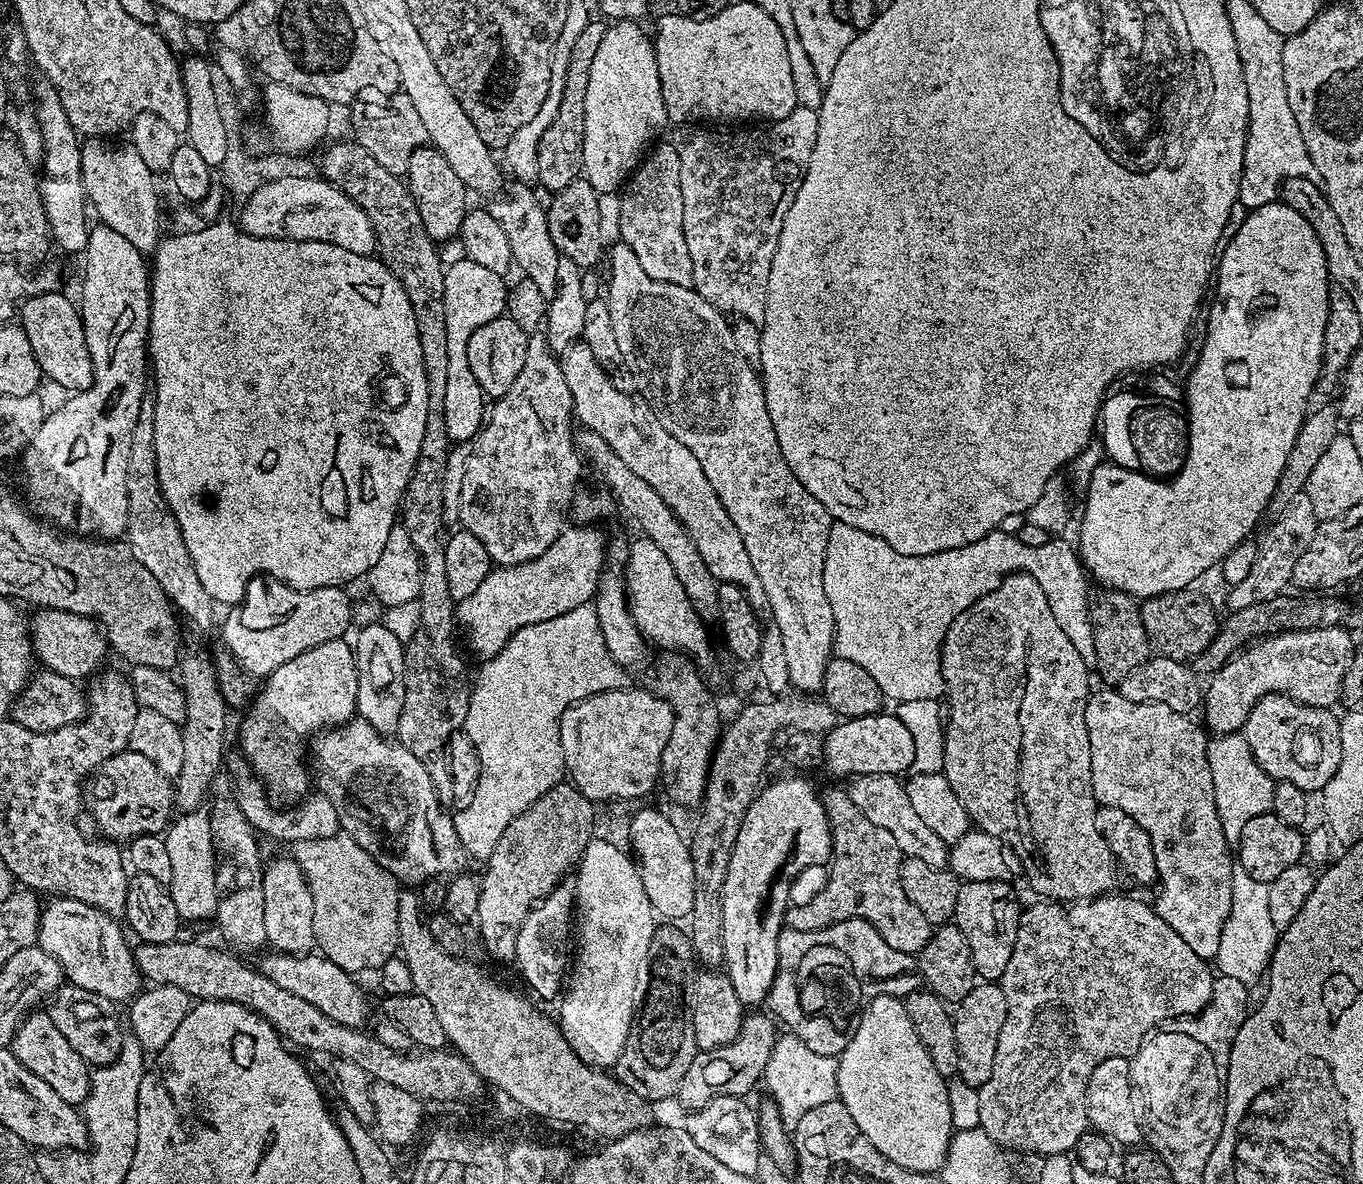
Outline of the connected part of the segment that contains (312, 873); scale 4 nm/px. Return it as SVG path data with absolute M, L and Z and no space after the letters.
M345 834L326 839L306 841L299 845L298 861L308 879L308 888L312 891L314 902L315 943L319 951L344 972L355 974L367 968L379 970L387 960L397 955L398 924L396 910L398 908L397 889L392 889L394 879L382 866L373 863L370 854L360 849L357 842Z

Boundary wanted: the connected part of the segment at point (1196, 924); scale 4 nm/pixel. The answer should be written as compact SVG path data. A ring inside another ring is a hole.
M1093 691L1089 695L1084 715L1090 740L1093 797L1105 808L1117 808L1122 814L1130 814L1148 836L1160 884L1160 897L1154 903L1156 915L1195 959L1215 961L1224 923L1234 906L1234 856L1228 853L1230 844L1224 838L1222 822L1218 818L1205 741L1200 741L1187 715L1175 712L1165 704L1135 704L1122 698L1119 691L1104 691L1108 692Z

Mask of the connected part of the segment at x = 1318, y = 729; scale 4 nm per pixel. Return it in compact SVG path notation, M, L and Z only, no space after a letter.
M1267 692L1248 711L1242 735L1252 759L1270 779L1290 782L1309 794L1319 793L1330 782L1342 756L1341 721L1327 708L1299 704L1287 694Z

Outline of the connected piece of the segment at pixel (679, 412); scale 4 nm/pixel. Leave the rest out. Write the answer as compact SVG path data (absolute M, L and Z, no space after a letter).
M633 251L630 254L618 254L618 258L610 258L610 268L612 268L612 277L606 280L606 299L610 310L610 322L614 322L614 338L618 338L618 346L624 355L624 367L629 373L633 372L640 379L640 384L644 387L643 399L651 405L659 422L668 432L675 433L677 431L676 420L680 420L680 430L678 429L675 433L677 441L686 446L686 449L698 458L702 473L710 482L723 508L730 515L730 520L734 522L738 532L743 535L746 552L750 555L750 562L753 563L755 573L759 582L762 583L768 604L771 606L772 618L779 623L782 635L782 650L788 663L787 671L789 673L800 672L802 687L813 688L813 690L819 689L820 679L824 677L824 666L828 663L832 652L834 635L830 602L826 598L825 583L822 582L822 570L825 569L826 541L829 538L829 526L834 521L826 508L822 506L822 502L818 502L814 495L802 486L797 476L790 470L790 466L786 465L786 460L782 458L778 436L774 431L774 424L770 420L769 411L766 410L761 379L758 377L757 371L748 365L748 360L742 358L742 354L738 354L738 346L734 346L732 324L729 317L725 313L719 312L710 302L706 302L706 298L702 298L695 290L685 291L682 288L672 290L672 284L660 283L656 280L656 292L658 294L654 294L654 282L650 282L650 278L646 278L646 270L642 270L642 266L638 266L638 258L634 258Z

